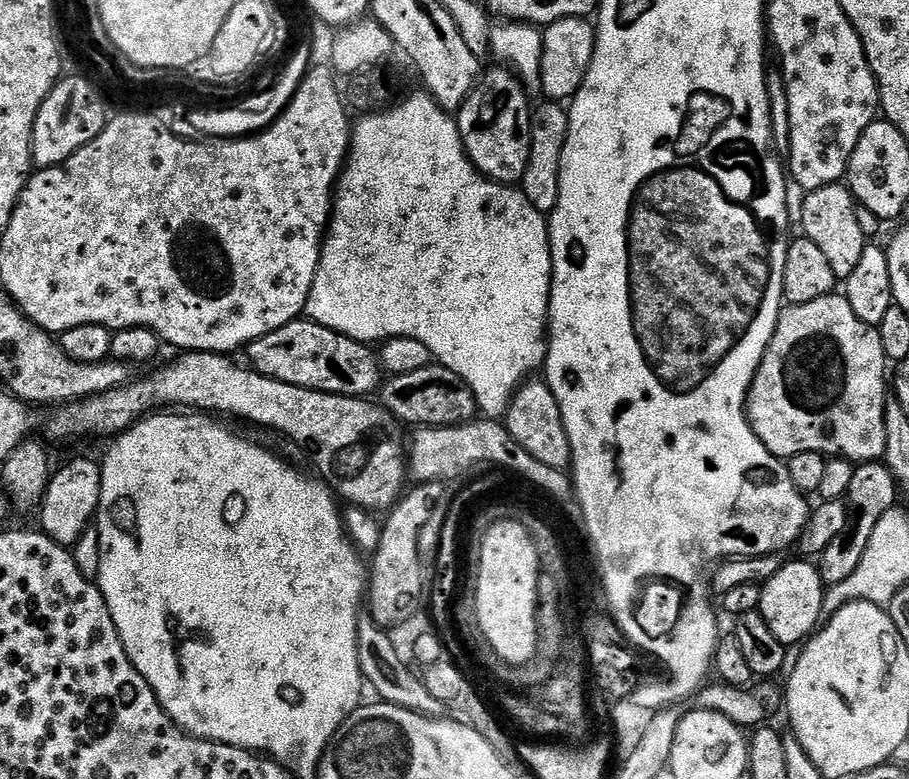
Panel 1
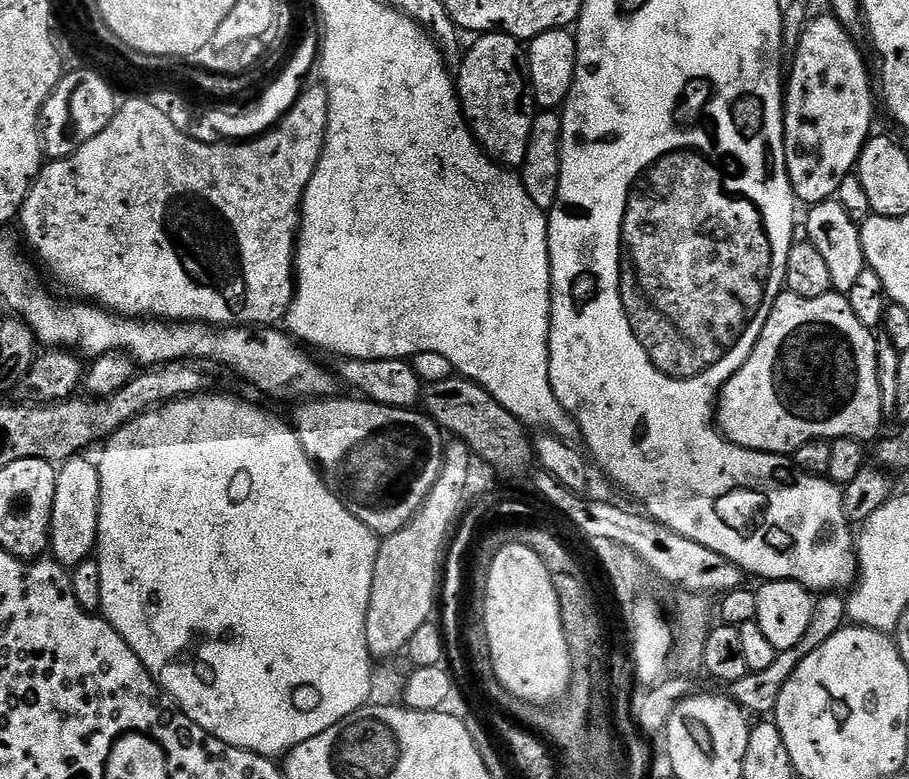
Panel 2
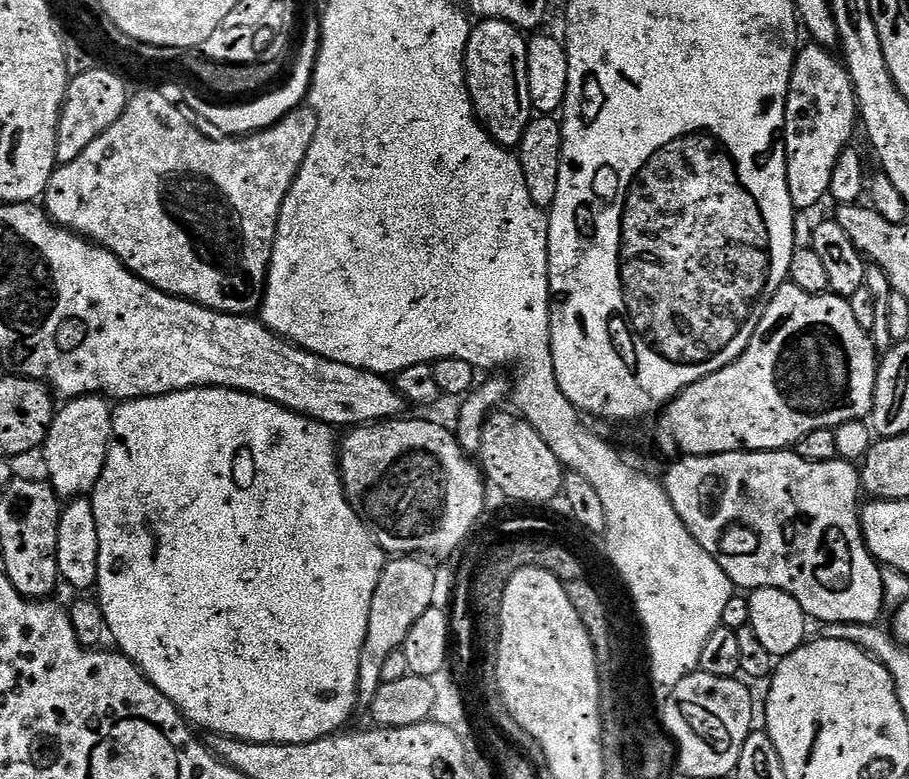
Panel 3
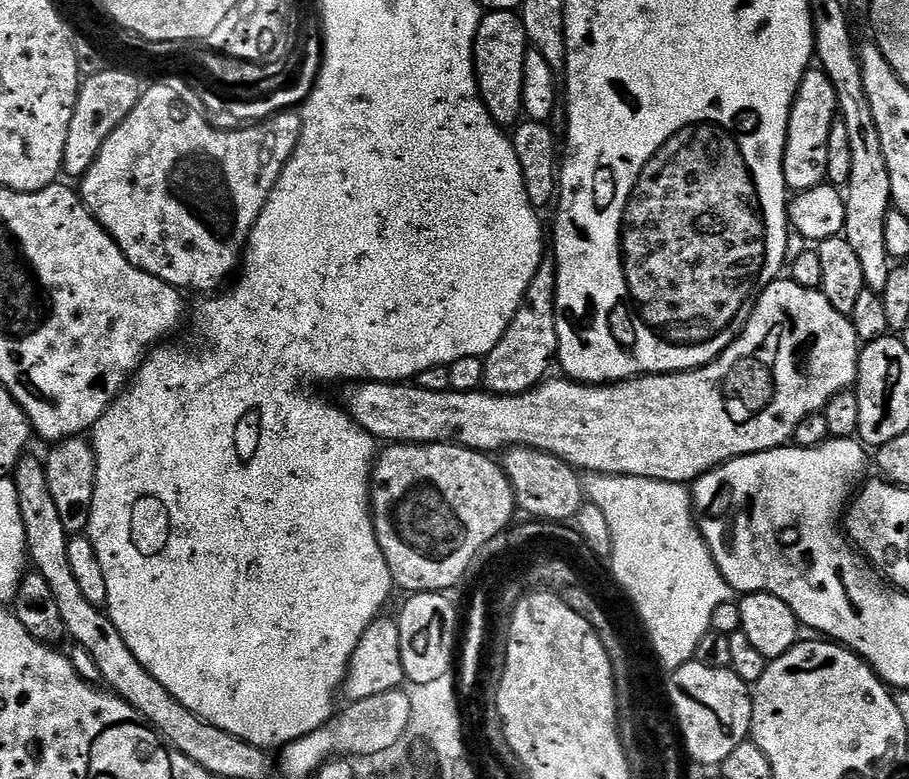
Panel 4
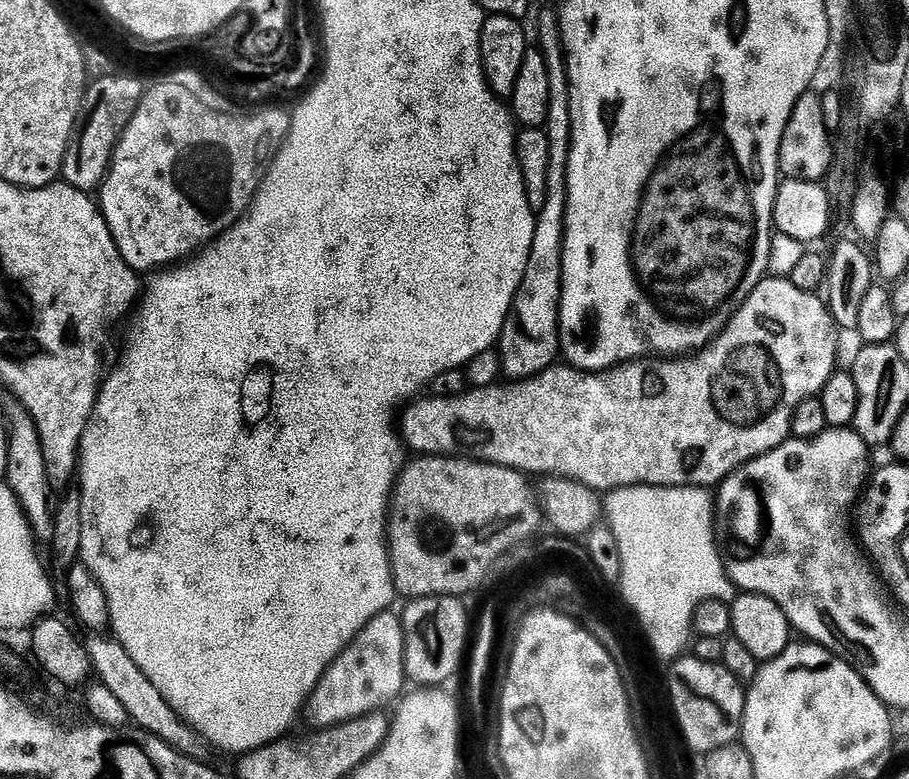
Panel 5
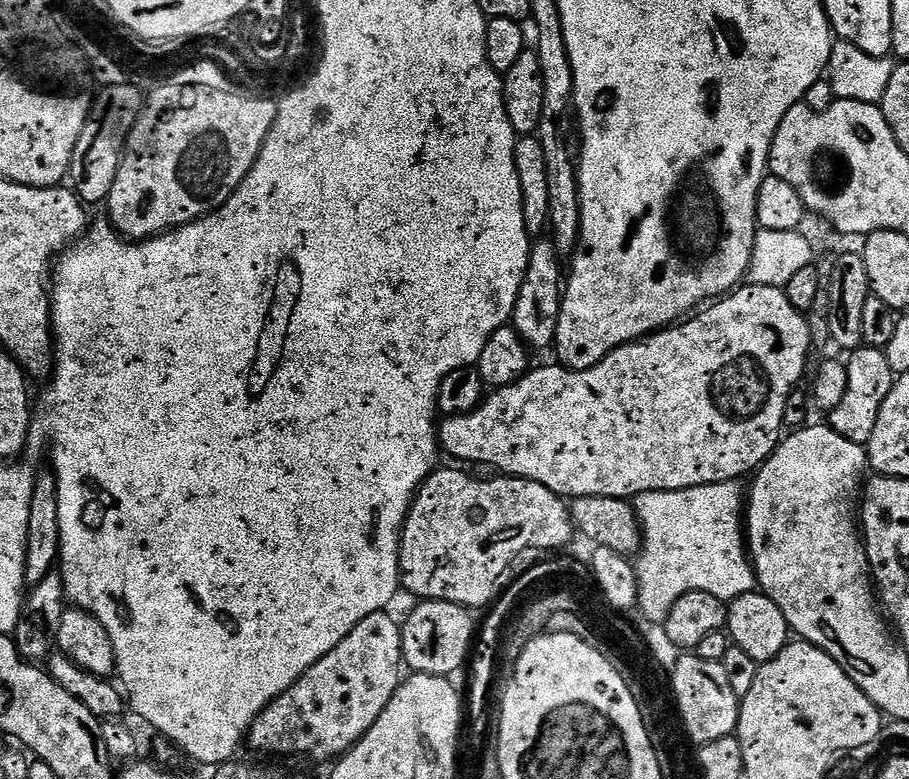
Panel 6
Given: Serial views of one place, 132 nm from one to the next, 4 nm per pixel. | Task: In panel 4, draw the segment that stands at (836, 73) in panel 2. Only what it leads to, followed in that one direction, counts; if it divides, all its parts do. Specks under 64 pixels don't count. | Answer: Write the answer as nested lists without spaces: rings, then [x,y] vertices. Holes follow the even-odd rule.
[[[809,70],[802,78],[798,94],[792,103],[792,113],[788,119],[788,137],[784,147],[784,180],[793,193],[805,192],[814,186],[825,183],[826,162],[830,158],[828,143],[832,140],[832,123],[837,123],[836,91],[830,78],[819,70]]]

